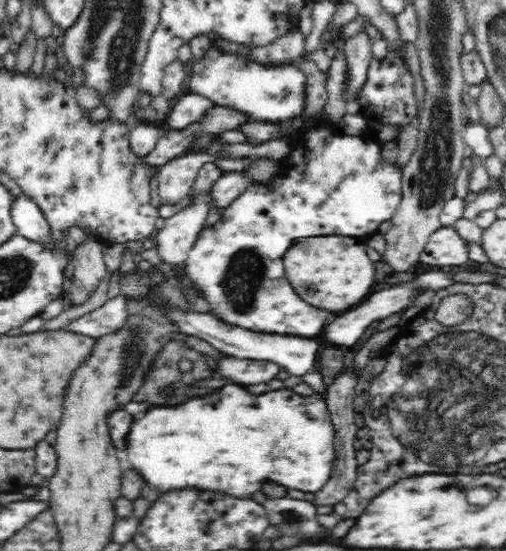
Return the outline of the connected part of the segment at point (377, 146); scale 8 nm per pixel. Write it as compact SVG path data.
M318 124L309 126L301 131L297 147L292 147L291 153L282 159L275 159L272 162L276 164L276 171L270 180L265 182L253 182L242 191L237 199L234 199L227 207L223 208L221 218L215 225L203 228L197 236L193 247L189 250L188 258L185 260L185 277L191 281L191 285L203 295L203 299L209 303L211 314L217 319L224 321L235 327L242 327L249 331L257 333L277 333L277 335L290 335L291 337L302 337L303 339L315 339L323 334L323 329L331 317L331 313L321 311L309 303L305 303L291 287L290 281L285 275L284 255L288 253L299 241L307 238L316 238L321 236L343 236L364 240L374 233L377 233L379 225L393 220L393 215L402 200L402 180L401 171L396 165L386 165L383 149L379 139L369 138L367 135L351 136L339 132L331 132Z

